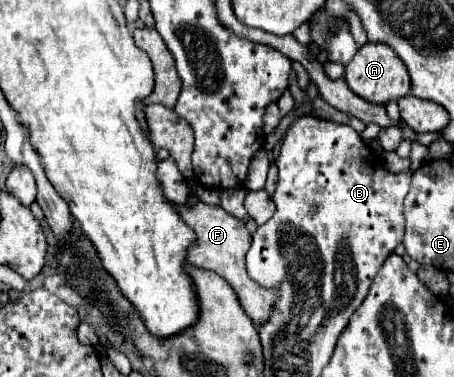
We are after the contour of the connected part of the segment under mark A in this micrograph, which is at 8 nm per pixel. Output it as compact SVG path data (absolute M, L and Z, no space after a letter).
M364 44L358 52L356 58L352 58L352 62L346 68L344 74L346 84L350 86L350 90L354 94L358 94L360 98L364 98L370 104L388 104L392 100L400 100L402 96L410 94L410 76L406 72L406 66L400 62L400 58L384 44Z

